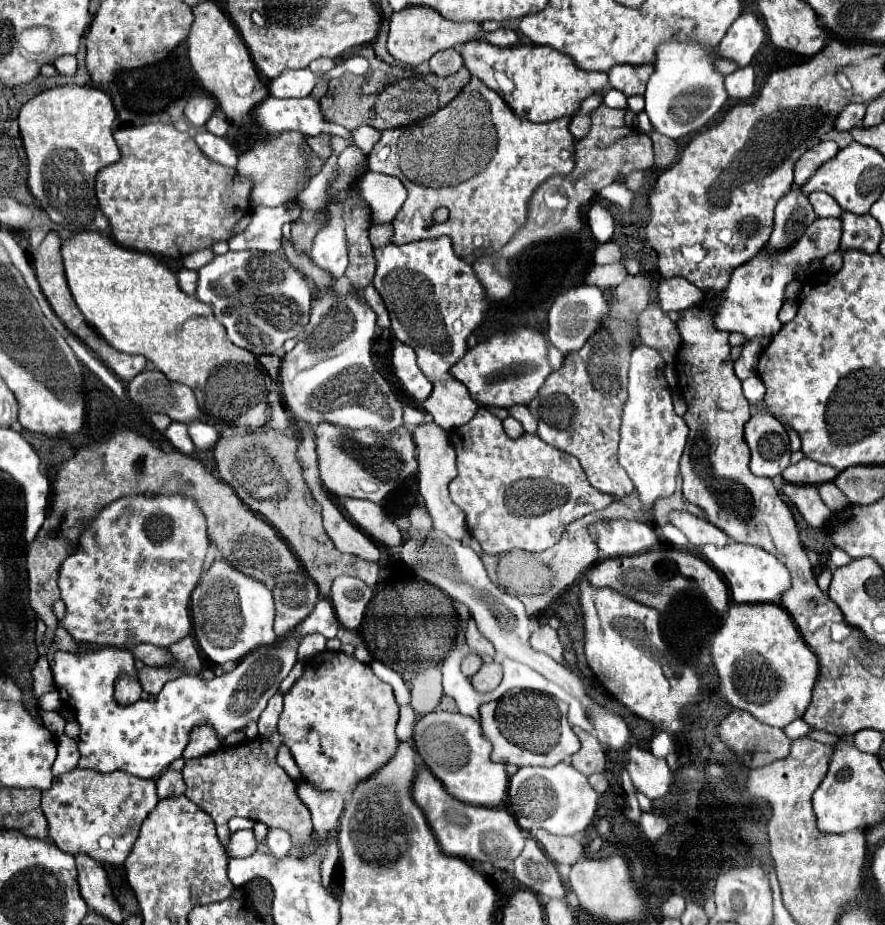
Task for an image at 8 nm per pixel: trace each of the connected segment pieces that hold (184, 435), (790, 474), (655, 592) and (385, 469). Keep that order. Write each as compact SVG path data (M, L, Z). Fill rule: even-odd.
M170 423L170 427L166 429L164 435L168 437L168 441L170 441L178 451L182 451L182 453L186 453L186 455L190 455L190 453L194 451L194 443L192 443L192 439L190 439L190 435L188 435L186 423Z
M806 457L802 461L798 461L796 465L790 465L782 473L784 481L794 483L794 485L822 485L826 481L834 481L836 475L838 475L838 471L834 467L816 463Z
M654 549L640 555L630 557L618 557L618 559L606 559L598 565L594 565L588 573L588 581L592 587L610 587L628 599L634 599L642 605L654 607L658 611L664 611L674 595L684 591L698 591L706 597L706 601L718 611L726 613L730 599L728 599L728 587L722 583L722 577L704 563L698 555L692 555L684 549Z
M322 423L316 427L316 451L320 463L320 479L324 487L338 497L370 499L374 503L382 503L402 479L416 473L418 469L416 445L404 427L398 427L390 435L380 435L370 429L354 431Z

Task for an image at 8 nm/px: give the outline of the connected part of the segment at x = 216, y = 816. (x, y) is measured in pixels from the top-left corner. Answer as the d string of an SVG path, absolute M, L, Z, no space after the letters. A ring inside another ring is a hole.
M274 731L266 739L258 737L256 741L246 741L240 747L222 747L214 753L186 761L182 769L186 781L186 797L214 819L222 845L228 843L228 821L236 815L262 821L266 827L280 827L288 831L292 843L302 845L302 851L312 843L314 829L310 811L298 799L296 783L276 763L280 745L282 735Z

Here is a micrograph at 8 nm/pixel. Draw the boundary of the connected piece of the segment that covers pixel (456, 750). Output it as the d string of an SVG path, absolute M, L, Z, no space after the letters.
M432 711L418 719L414 727L414 745L430 771L456 799L482 807L498 807L506 799L506 769L502 763L494 763L490 759L492 743L482 735L482 727L476 719L456 711Z

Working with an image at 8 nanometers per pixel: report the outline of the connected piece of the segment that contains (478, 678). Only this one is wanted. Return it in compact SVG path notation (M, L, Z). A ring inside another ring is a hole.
M490 661L490 663L484 663L480 667L480 671L472 677L472 687L480 693L488 693L488 691L494 691L502 681L502 665L496 663L496 661Z

